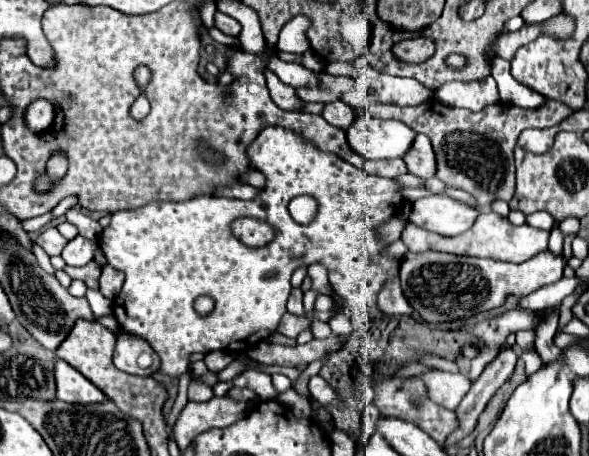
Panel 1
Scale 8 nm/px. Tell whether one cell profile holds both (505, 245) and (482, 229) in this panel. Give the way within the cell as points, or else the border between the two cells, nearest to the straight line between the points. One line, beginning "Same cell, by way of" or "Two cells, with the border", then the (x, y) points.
Same cell, by way of (495, 232)

